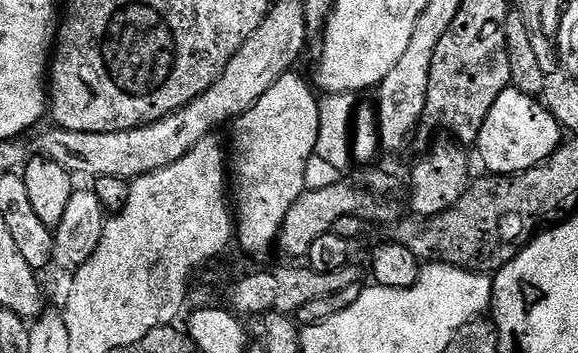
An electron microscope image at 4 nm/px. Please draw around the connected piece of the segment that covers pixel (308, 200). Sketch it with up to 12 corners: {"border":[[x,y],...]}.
{"border":[[355,183],[306,190],[289,207],[278,248],[306,258],[341,215],[393,227],[394,196]]}

